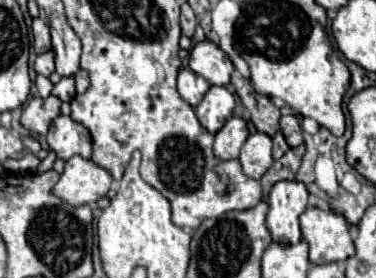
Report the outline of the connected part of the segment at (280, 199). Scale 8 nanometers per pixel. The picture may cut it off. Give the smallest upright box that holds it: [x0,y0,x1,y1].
[266,181,308,245]

